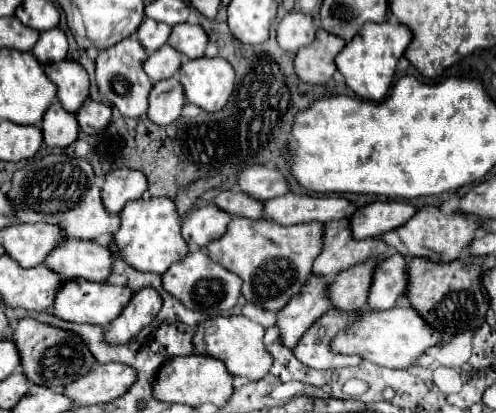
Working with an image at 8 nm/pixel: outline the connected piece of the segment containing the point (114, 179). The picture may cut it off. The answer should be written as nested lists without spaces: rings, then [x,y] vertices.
[[[118,168],[108,172],[102,186],[102,202],[106,212],[120,214],[124,204],[130,200],[140,200],[146,188],[146,176],[138,170]]]

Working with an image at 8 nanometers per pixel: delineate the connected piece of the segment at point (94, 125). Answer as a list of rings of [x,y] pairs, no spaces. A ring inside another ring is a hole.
[[[94,100],[84,102],[84,106],[76,114],[78,124],[86,134],[96,134],[98,130],[106,128],[110,122],[110,116],[112,116],[112,108],[104,102],[94,102]]]

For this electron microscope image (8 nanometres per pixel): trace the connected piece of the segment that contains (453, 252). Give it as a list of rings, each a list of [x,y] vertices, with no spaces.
[[[426,206],[418,210],[404,226],[380,236],[380,240],[384,240],[388,246],[392,246],[402,256],[418,256],[418,258],[430,258],[430,260],[436,258],[438,262],[452,262],[458,256],[462,256],[468,244],[474,240],[478,224],[480,220],[476,218],[468,218],[458,212],[442,214],[438,208]]]

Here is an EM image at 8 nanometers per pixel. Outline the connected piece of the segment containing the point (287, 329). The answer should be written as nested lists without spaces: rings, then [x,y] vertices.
[[[314,278],[302,286],[302,290],[276,314],[276,328],[280,330],[282,346],[294,346],[300,340],[300,334],[308,330],[324,310],[328,310],[328,296],[324,294],[324,278]]]

